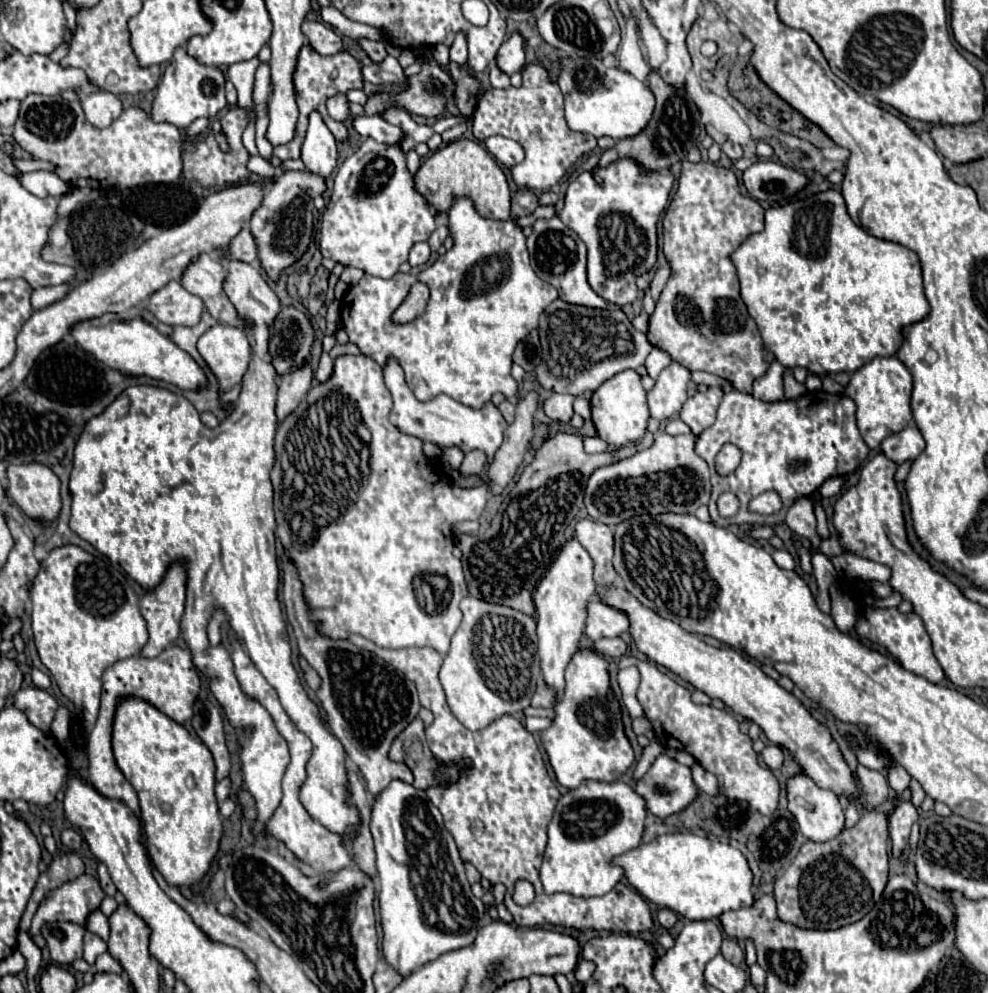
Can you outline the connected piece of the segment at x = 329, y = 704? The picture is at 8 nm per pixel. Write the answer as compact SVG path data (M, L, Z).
M282 555L282 581L284 605L288 621L294 627L300 653L322 679L316 697L326 713L326 723L334 737L342 743L348 759L358 767L368 791L372 795L380 793L392 779L412 783L414 777L406 763L390 761L386 753L394 737L418 715L420 703L416 687L378 655L352 645L348 639L330 639L318 631L316 621L310 619L310 607L304 599L304 585L298 579L298 569L286 555Z

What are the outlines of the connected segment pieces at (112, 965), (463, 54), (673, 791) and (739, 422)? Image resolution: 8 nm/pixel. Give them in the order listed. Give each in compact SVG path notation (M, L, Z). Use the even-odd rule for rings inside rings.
M102 953L94 963L94 973L122 973L122 967L110 953Z
M460 31L454 37L454 43L450 45L450 59L456 61L458 65L464 65L468 59L468 41L466 41L466 33Z
M662 753L652 763L648 773L636 781L636 793L646 799L646 809L652 815L664 819L664 817L670 817L674 813L680 813L682 809L686 809L698 797L698 787L692 781L692 769L688 765L682 765L676 759L670 759L666 753Z
M730 391L722 397L716 423L698 435L696 453L710 465L712 473L712 499L708 503L710 517L718 527L728 527L782 523L796 499L810 497L830 477L852 473L870 455L870 449L856 427L856 405L846 395L808 391L794 401L784 399L764 403L752 395ZM722 443L734 443L742 449L742 461L730 475L718 475L716 471L714 459ZM726 491L732 491L740 499L740 511L734 517L720 517L716 509L718 497ZM766 491L776 491L780 495L782 509L772 515L750 513L748 503Z

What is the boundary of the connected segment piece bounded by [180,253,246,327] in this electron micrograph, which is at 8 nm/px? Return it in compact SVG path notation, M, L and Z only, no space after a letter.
M208 253L198 255L196 261L192 261L182 277L180 277L180 285L190 291L192 295L198 295L208 313L228 325L236 325L236 327L246 327L246 323L238 317L236 309L232 307L230 299L226 297L224 289L222 289L222 279L226 275L226 265L222 261L218 261L216 257L212 259Z

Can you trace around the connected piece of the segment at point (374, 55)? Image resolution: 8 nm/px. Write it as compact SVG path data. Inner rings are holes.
M356 39L356 43L368 53L368 57L372 61L382 61L386 57L386 51L384 51L384 45L378 43L378 41L370 41L370 39Z

